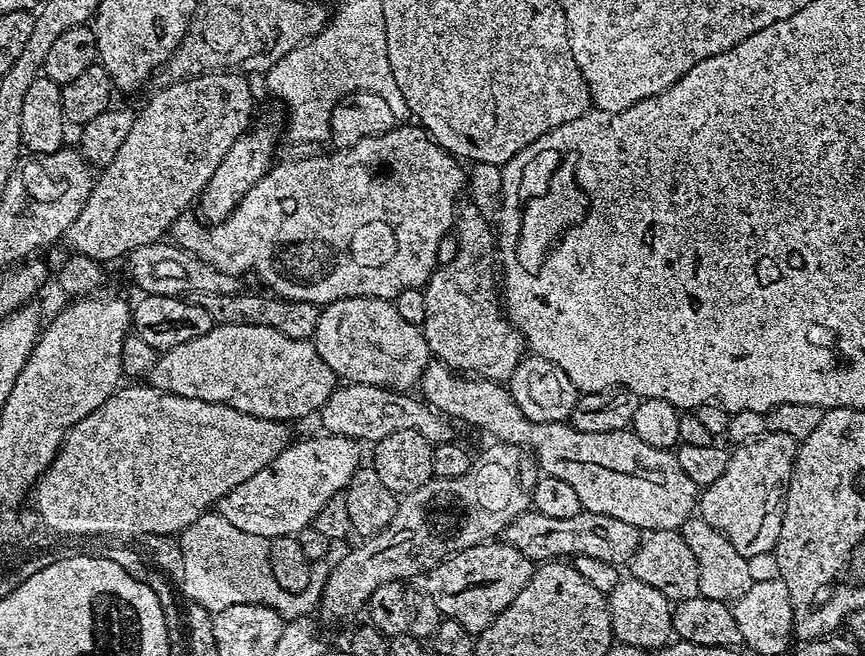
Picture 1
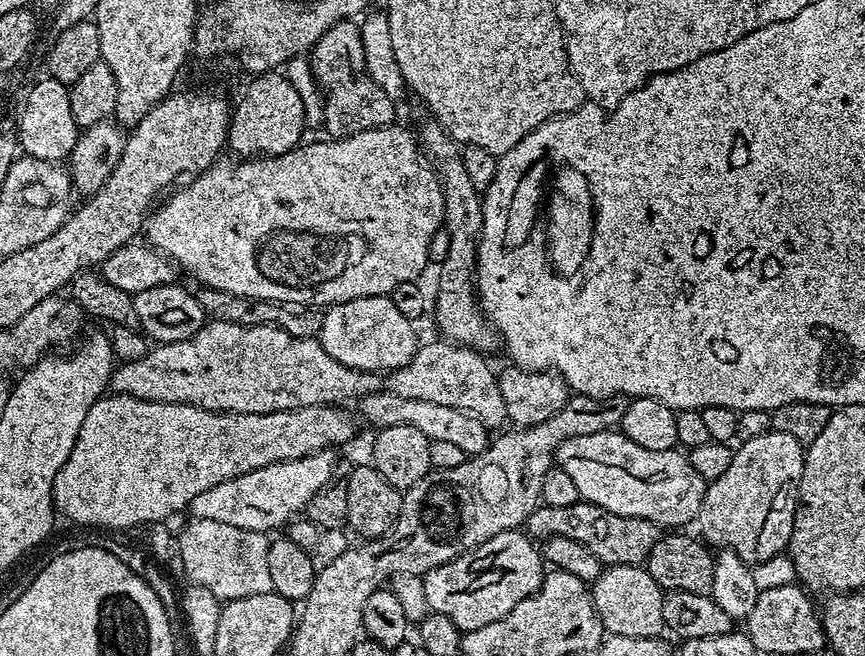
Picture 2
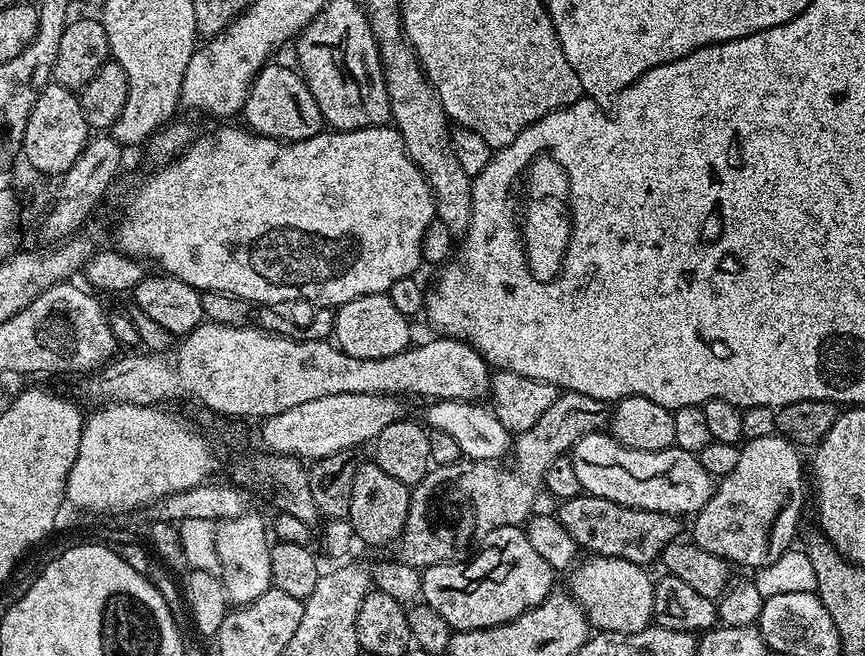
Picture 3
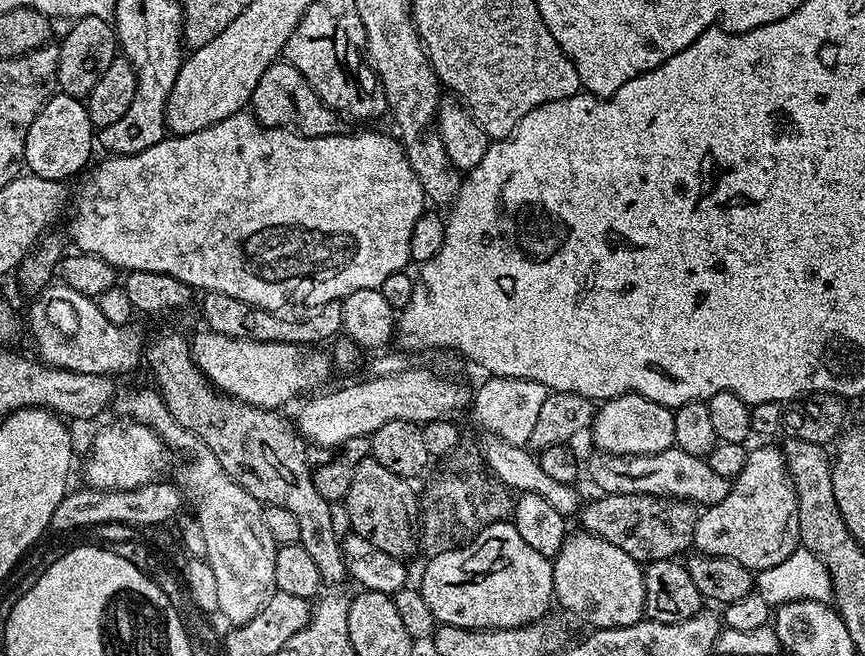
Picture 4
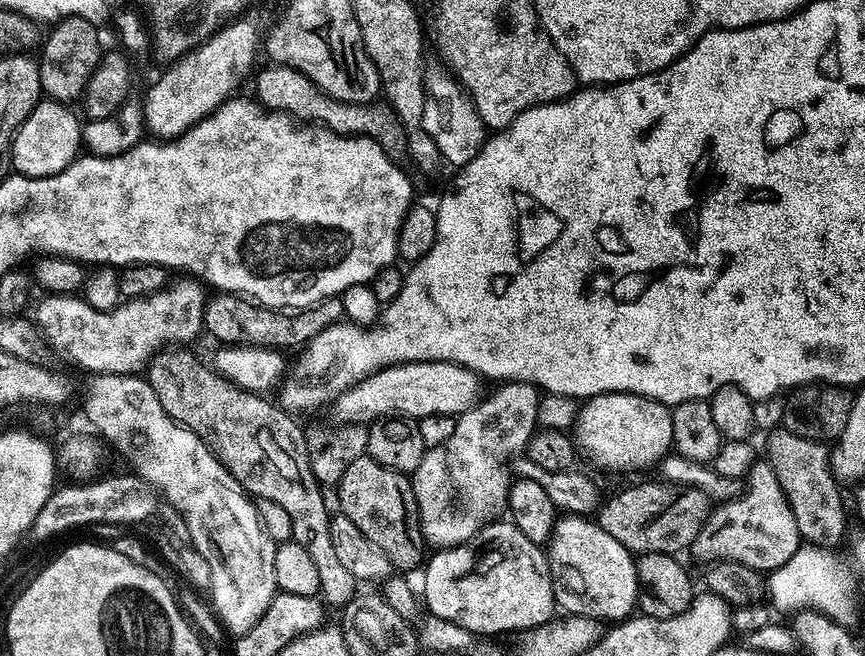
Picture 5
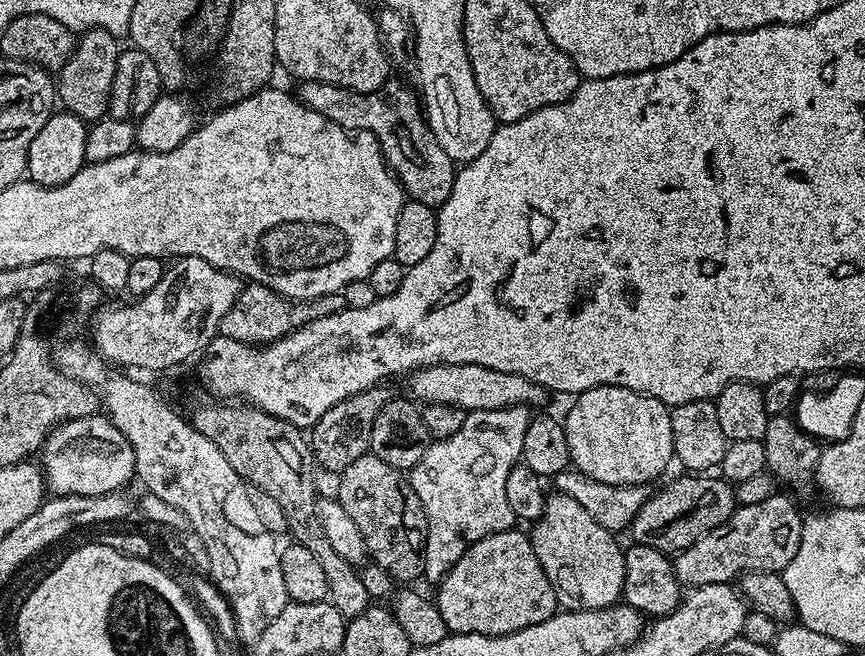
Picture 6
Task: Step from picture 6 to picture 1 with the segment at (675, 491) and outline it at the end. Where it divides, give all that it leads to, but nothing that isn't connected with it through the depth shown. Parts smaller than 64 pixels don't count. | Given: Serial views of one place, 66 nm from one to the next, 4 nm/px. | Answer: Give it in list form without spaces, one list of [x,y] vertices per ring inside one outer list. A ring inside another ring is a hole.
[[[529,510],[514,518],[514,522],[510,522],[502,533],[503,543],[514,546],[514,550],[526,554],[526,558],[533,562],[556,562],[570,555],[572,558],[598,558],[598,562],[617,566],[627,565],[631,561],[641,539],[641,529],[630,526],[630,522],[583,510],[574,514],[574,518],[549,518],[546,514]]]

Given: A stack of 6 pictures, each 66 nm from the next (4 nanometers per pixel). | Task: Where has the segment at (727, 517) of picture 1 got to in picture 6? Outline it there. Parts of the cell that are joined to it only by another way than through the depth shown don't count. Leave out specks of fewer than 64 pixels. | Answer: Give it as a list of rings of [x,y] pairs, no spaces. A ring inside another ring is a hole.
[[[774,494],[762,502],[740,504],[722,526],[710,530],[698,538],[689,548],[675,553],[674,567],[681,585],[693,589],[708,583],[729,583],[745,572],[778,572],[798,554],[802,515],[780,494]]]

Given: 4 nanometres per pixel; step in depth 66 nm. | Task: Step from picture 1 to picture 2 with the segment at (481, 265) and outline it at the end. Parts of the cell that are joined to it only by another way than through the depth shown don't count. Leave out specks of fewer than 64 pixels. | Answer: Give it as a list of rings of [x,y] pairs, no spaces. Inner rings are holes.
[[[427,122],[418,128],[420,151],[428,166],[436,172],[440,179],[444,195],[443,227],[450,234],[450,250],[446,250],[446,258],[439,265],[440,285],[436,288],[436,324],[440,327],[439,335],[443,339],[460,344],[463,348],[485,350],[498,337],[485,315],[480,310],[480,301],[474,283],[476,274],[476,244],[480,241],[482,230],[482,210],[484,202],[481,189],[470,182],[466,174],[466,166],[461,145],[457,144],[444,128],[435,122]]]

